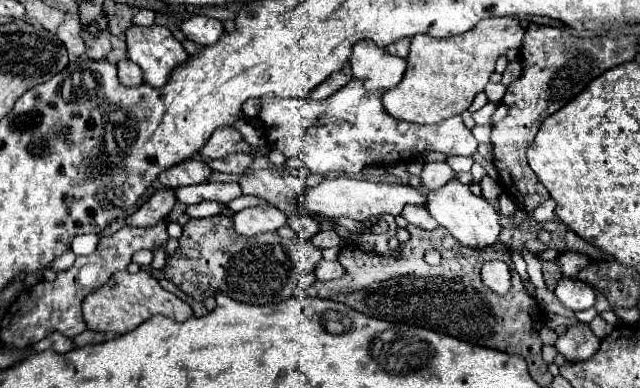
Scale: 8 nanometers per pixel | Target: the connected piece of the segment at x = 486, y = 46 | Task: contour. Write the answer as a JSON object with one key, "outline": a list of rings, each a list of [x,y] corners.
{"outline":[[[493,17],[479,21],[475,29],[451,39],[435,39],[415,35],[407,57],[403,81],[383,93],[383,105],[389,115],[407,123],[439,123],[447,117],[461,115],[469,109],[473,97],[485,89],[495,63],[507,49],[519,49],[523,43],[523,27],[517,17]]]}

